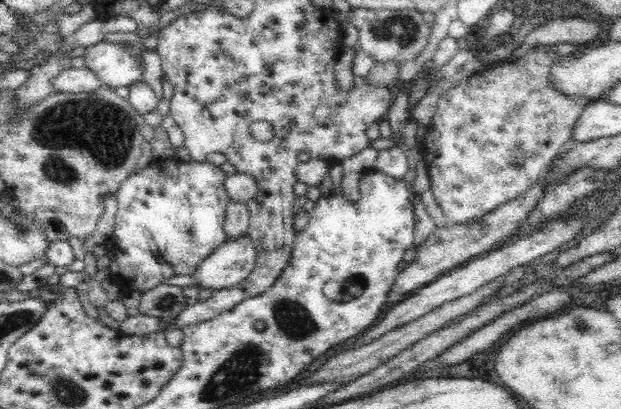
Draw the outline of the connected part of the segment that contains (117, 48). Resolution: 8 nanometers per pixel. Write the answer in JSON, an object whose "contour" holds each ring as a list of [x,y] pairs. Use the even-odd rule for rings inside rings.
{"contour":[[[103,40],[90,46],[86,56],[86,67],[93,69],[106,85],[116,88],[121,85],[131,86],[142,78],[143,63],[136,54],[132,54],[126,45],[114,44]]]}

